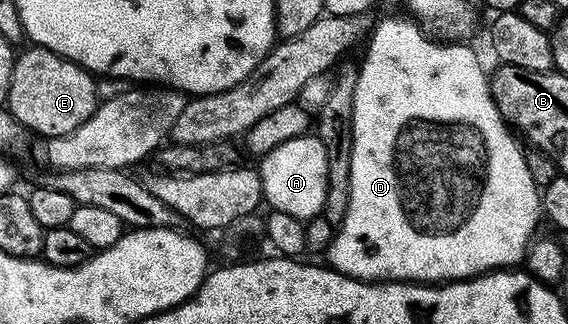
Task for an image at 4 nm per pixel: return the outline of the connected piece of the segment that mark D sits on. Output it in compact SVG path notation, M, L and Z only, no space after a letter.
M388 16L380 25L377 23L370 32L372 41L368 44L368 53L358 64L352 115L354 150L350 158L350 202L346 218L338 226L337 232L340 233L328 248L327 263L343 276L369 282L451 282L471 280L493 270L515 269L519 265L516 263L527 257L528 245L537 235L540 220L542 222L542 192L534 178L530 178L530 170L526 170L525 149L516 145L517 137L500 116L492 97L489 73L484 73L479 58L467 48L469 45L464 42L439 43L425 35L416 20L405 19Z

